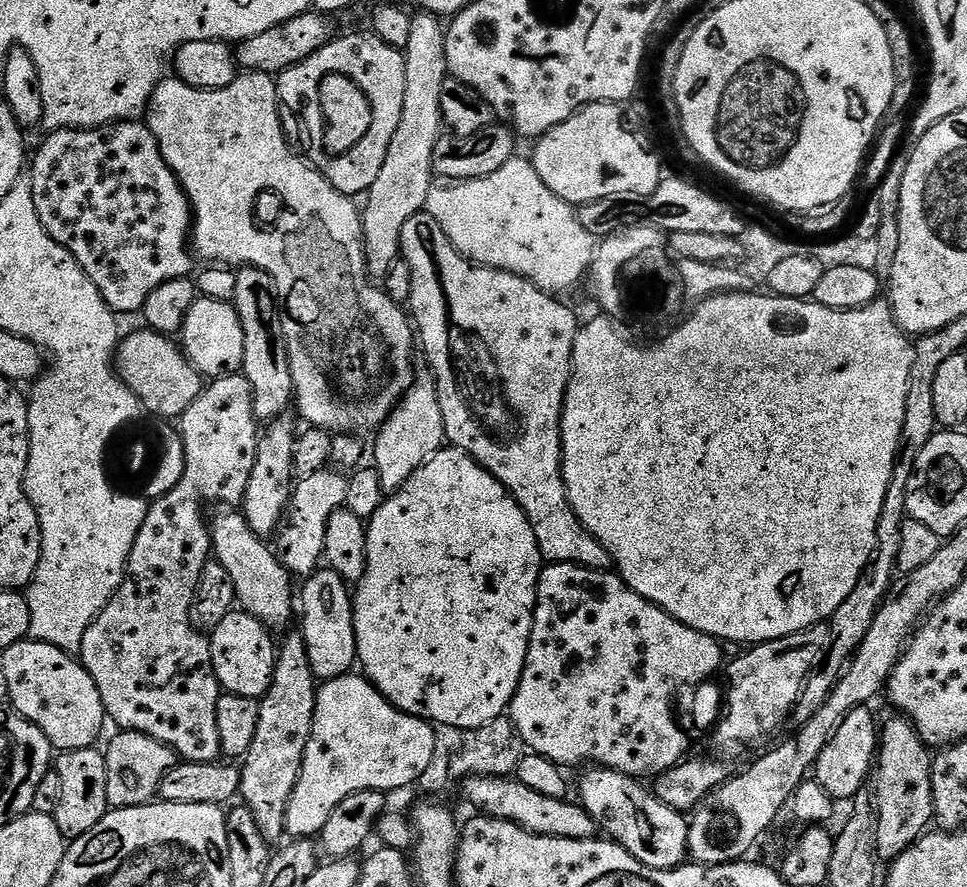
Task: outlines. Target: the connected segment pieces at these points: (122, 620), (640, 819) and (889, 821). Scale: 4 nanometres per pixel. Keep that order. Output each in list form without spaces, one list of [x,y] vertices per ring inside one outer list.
[[[243,374],[235,376],[217,376],[211,381],[212,384],[203,389],[198,398],[190,402],[190,406],[184,410],[184,413],[178,417],[178,431],[184,439],[184,453],[186,454],[186,470],[182,482],[170,490],[160,500],[153,500],[148,505],[146,522],[142,522],[142,530],[138,530],[138,538],[134,538],[134,546],[130,550],[128,559],[128,571],[125,575],[122,586],[114,594],[112,601],[98,614],[98,618],[86,630],[78,649],[78,659],[84,668],[94,678],[94,686],[98,686],[98,694],[102,694],[102,706],[107,719],[112,720],[117,725],[117,729],[126,732],[141,732],[158,742],[171,748],[177,757],[184,762],[206,762],[215,764],[221,759],[220,739],[218,738],[218,702],[222,695],[222,689],[218,678],[214,674],[214,662],[212,661],[212,641],[197,625],[194,623],[194,609],[196,606],[196,591],[198,582],[202,578],[202,570],[207,566],[212,550],[212,533],[210,531],[209,521],[204,520],[204,504],[220,504],[216,506],[240,506],[243,505],[246,486],[250,486],[250,470],[254,470],[254,458],[256,457],[256,442],[258,439],[258,421],[254,414],[254,398],[252,397],[252,387],[250,382]]]
[[[599,766],[585,772],[588,773],[580,780],[578,800],[605,837],[621,844],[638,862],[658,870],[678,868],[689,859],[689,817],[685,813],[666,806],[655,791],[647,792],[639,779]]]
[[[896,714],[878,732],[878,755],[870,788],[876,801],[876,855],[891,862],[929,831],[932,810],[932,761],[929,745],[920,741],[911,720]]]

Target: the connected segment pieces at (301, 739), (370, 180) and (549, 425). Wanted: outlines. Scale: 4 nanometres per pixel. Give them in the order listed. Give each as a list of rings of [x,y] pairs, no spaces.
[[[300,630],[291,632],[287,633],[289,636],[284,641],[279,641],[272,684],[260,700],[258,731],[254,733],[254,743],[242,758],[240,768],[239,799],[243,807],[254,814],[254,822],[258,822],[262,838],[270,842],[280,839],[283,841],[286,836],[286,806],[300,777],[302,758],[310,742],[318,687],[318,680],[312,675],[310,662],[307,660],[303,634]]]
[[[375,34],[368,36],[340,36],[337,35],[322,50],[310,54],[301,64],[295,68],[288,68],[275,77],[276,94],[281,98],[287,98],[292,88],[300,88],[296,96],[304,100],[310,96],[309,84],[323,73],[331,71],[343,72],[345,75],[358,78],[362,87],[369,92],[374,101],[376,113],[370,131],[354,150],[346,150],[346,154],[338,157],[321,155],[320,148],[311,149],[310,160],[319,168],[320,173],[344,196],[353,198],[363,197],[374,186],[382,165],[386,163],[386,154],[390,150],[390,141],[398,130],[398,121],[402,118],[402,106],[406,103],[406,62],[401,49],[382,42]]]
[[[419,212],[402,226],[402,242],[400,243],[400,255],[410,266],[412,271],[412,285],[410,286],[410,316],[414,321],[415,331],[418,333],[418,340],[424,343],[424,356],[427,367],[436,378],[436,393],[438,403],[442,406],[442,422],[444,423],[444,434],[447,443],[454,448],[462,449],[466,454],[470,454],[485,468],[510,495],[522,506],[530,526],[534,530],[534,538],[538,538],[538,550],[545,561],[554,564],[581,564],[584,568],[599,568],[608,570],[613,567],[612,559],[607,550],[596,541],[593,536],[585,530],[578,514],[570,506],[570,498],[566,494],[564,485],[564,475],[562,474],[562,438],[560,437],[560,419],[564,413],[564,395],[568,389],[568,379],[572,376],[572,351],[576,341],[578,323],[576,316],[564,304],[559,304],[555,295],[549,294],[543,288],[537,288],[528,280],[521,276],[515,276],[509,272],[503,272],[500,268],[485,268],[477,266],[472,261],[467,260],[446,238],[442,226],[434,222],[434,218],[429,212]]]

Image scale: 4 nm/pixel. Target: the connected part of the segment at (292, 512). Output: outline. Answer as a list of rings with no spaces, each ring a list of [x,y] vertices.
[[[323,468],[318,474],[303,477],[292,489],[292,503],[275,533],[274,551],[284,567],[296,578],[307,578],[321,567],[326,542],[326,522],[334,510],[348,502],[349,477],[343,471]]]

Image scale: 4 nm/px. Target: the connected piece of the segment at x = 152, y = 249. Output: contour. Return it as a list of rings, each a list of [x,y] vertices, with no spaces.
[[[122,120],[119,124],[103,124],[101,128],[61,128],[47,133],[48,137],[40,144],[40,149],[36,152],[36,157],[30,160],[30,179],[34,190],[34,210],[38,210],[38,218],[42,218],[42,226],[46,226],[46,234],[54,238],[78,262],[80,269],[87,274],[90,282],[98,286],[98,294],[108,303],[109,308],[117,314],[123,312],[139,313],[144,307],[146,298],[154,294],[162,282],[191,277],[194,272],[192,268],[193,253],[190,251],[190,233],[192,230],[192,206],[188,203],[188,195],[184,193],[183,186],[178,182],[178,178],[168,169],[167,162],[162,158],[162,150],[154,138],[154,134],[148,129],[147,123],[136,120]]]

